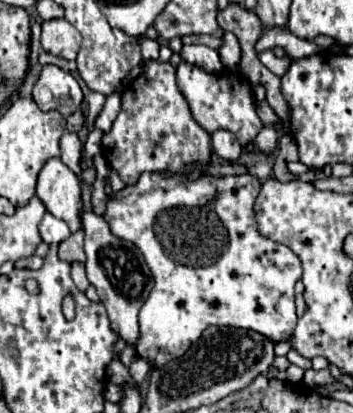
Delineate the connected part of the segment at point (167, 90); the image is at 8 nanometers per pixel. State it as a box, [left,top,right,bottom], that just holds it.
[102,62,212,186]

